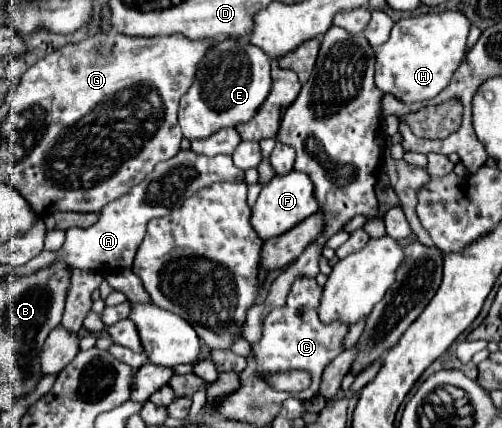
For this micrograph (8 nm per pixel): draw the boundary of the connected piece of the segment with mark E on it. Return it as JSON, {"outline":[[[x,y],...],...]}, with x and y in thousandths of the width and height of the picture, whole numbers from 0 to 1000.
{"outline":[[[470,89],[426,98],[394,150],[394,173],[386,178],[378,210],[359,229],[355,280],[363,313],[375,327],[386,327],[418,318],[438,299],[494,285],[538,220],[538,150],[530,121],[514,117],[514,107],[498,107],[498,98],[474,98]]]}

